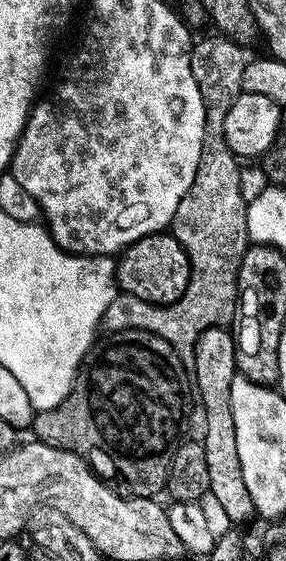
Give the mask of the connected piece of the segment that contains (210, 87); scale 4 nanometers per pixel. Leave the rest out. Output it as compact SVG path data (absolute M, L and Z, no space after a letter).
M211 34L205 40L197 39L192 46L192 57L190 58L190 66L194 70L194 82L198 82L198 90L202 94L202 102L206 106L206 134L204 135L204 141L202 142L202 158L198 162L198 174L194 174L194 182L190 186L190 190L186 190L186 198L182 198L182 202L178 202L178 210L174 214L170 225L171 235L176 237L178 243L180 243L186 250L188 255L188 265L190 266L190 278L188 279L188 285L186 290L182 294L182 298L178 298L173 304L167 306L162 304L151 304L145 300L134 300L129 299L127 301L128 305L124 305L123 302L117 302L112 305L107 316L104 317L102 324L106 329L116 328L115 330L127 330L129 328L138 328L146 332L153 332L158 334L162 338L166 338L166 342L170 342L174 347L176 347L177 352L184 354L189 350L195 348L196 340L201 336L206 330L211 328L223 328L225 326L231 325L233 321L237 319L238 316L238 293L236 290L236 283L238 282L238 270L242 266L242 258L246 254L246 250L250 247L250 241L248 238L248 227L246 226L246 214L248 213L248 206L246 203L246 195L240 189L240 168L238 165L238 158L230 150L230 146L226 142L224 137L224 123L226 122L226 113L230 110L230 106L234 102L234 98L239 96L242 86L242 70L246 63L246 55L244 56L245 49L241 45L237 44L234 40L229 40L220 34Z

